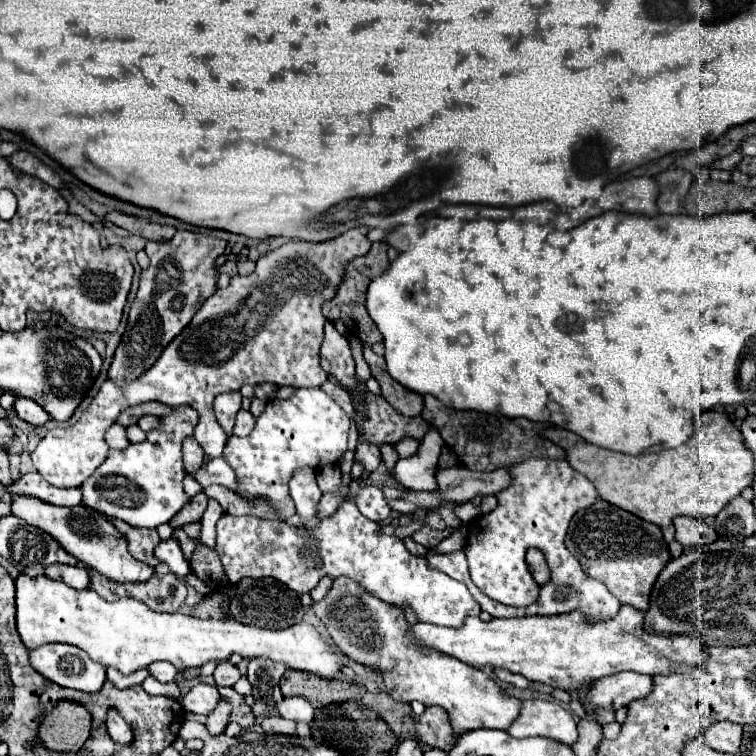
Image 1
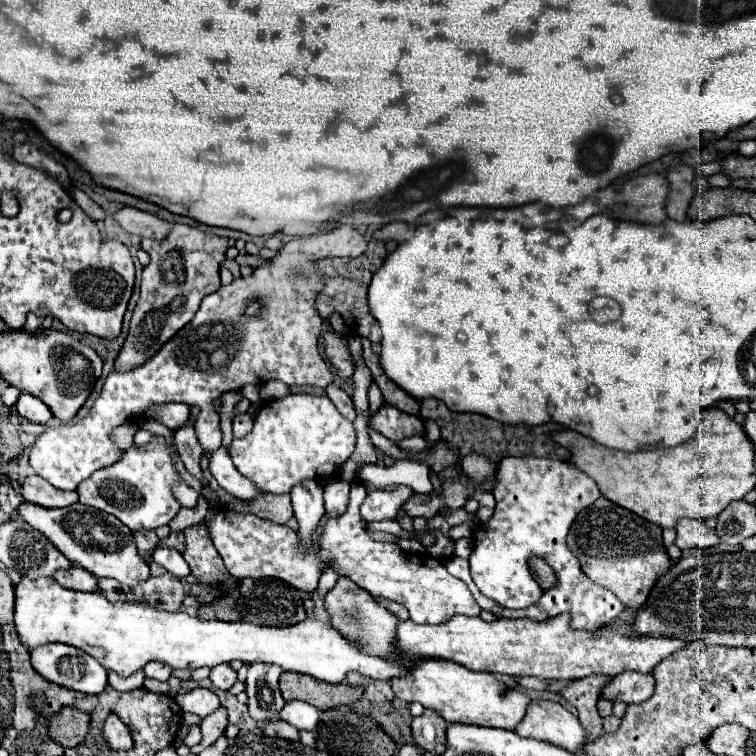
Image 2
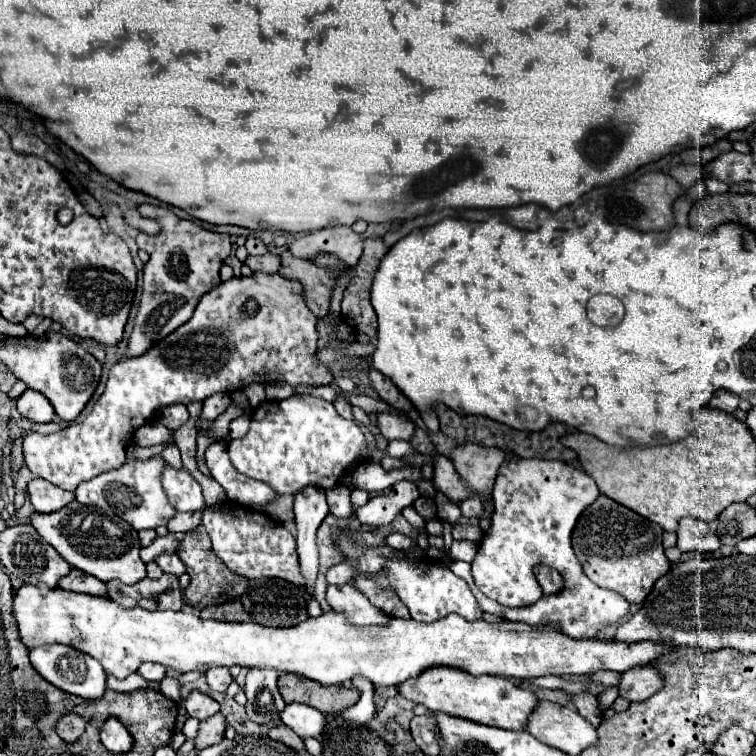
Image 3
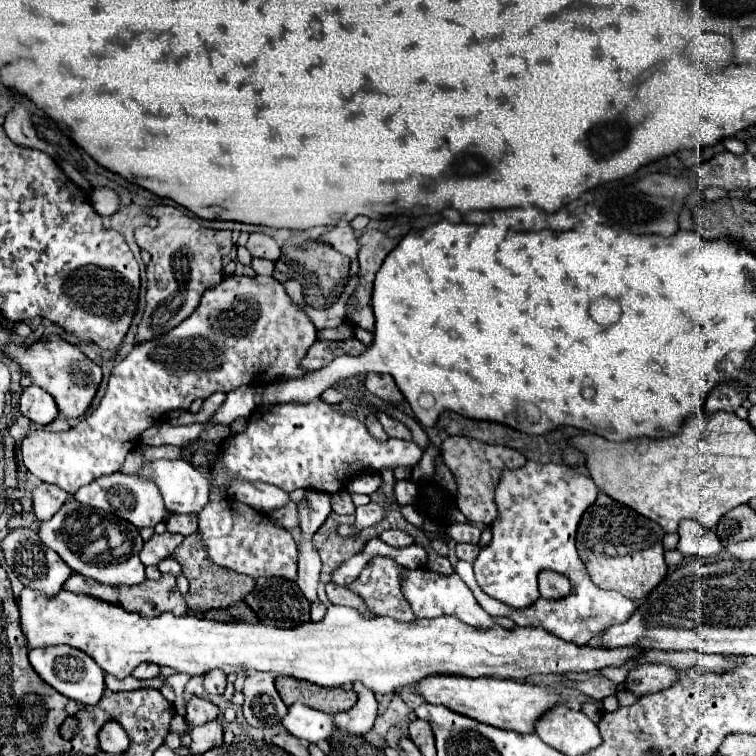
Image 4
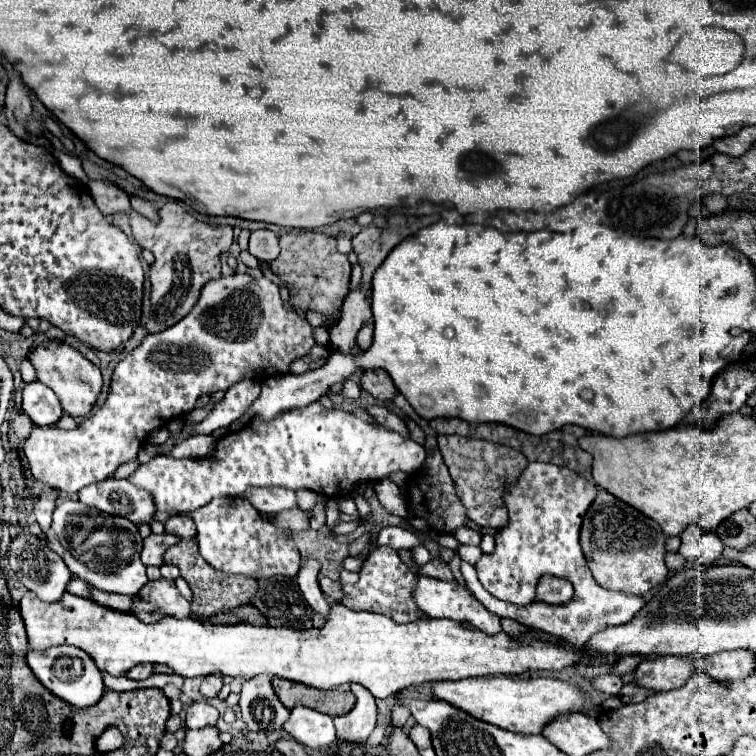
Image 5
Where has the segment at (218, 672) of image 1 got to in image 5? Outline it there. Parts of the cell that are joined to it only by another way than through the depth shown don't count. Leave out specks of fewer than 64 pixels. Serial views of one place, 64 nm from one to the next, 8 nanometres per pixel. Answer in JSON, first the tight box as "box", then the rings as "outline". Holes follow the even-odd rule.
{"box":[200,674,222,700],"outline":[[[212,674],[212,676],[206,676],[206,678],[204,678],[204,682],[202,682],[202,686],[200,686],[200,694],[202,694],[206,700],[210,700],[212,696],[216,696],[216,694],[220,692],[220,688],[222,688],[222,678],[220,678],[220,674]]]}

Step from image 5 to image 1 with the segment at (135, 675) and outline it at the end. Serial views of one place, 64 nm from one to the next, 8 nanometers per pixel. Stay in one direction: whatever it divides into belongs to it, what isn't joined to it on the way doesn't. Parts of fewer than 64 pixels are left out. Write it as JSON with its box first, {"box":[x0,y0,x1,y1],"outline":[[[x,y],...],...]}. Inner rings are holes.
{"box":[148,662,178,682],"outline":[[[156,662],[156,664],[150,664],[150,666],[148,666],[148,672],[150,672],[156,680],[160,680],[160,682],[172,682],[178,670],[176,670],[172,664],[168,664],[168,662]]]}

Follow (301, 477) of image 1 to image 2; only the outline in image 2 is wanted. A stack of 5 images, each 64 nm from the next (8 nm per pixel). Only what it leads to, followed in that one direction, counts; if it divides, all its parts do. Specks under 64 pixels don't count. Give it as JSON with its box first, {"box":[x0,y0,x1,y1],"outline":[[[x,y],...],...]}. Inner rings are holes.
{"box":[290,480,324,554],"outline":[[[306,480],[296,484],[290,492],[294,516],[298,520],[298,536],[302,540],[302,548],[308,554],[314,554],[314,530],[324,516],[324,498],[322,484],[316,480]]]}

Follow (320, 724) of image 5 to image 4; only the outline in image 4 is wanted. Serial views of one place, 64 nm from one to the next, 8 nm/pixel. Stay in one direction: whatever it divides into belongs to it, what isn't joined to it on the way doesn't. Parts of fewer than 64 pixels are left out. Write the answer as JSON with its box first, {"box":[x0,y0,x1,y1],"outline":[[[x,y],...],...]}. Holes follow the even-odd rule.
{"box":[282,704,334,744],"outline":[[[294,704],[292,708],[288,708],[282,724],[292,736],[304,740],[306,744],[326,742],[334,732],[334,722],[330,714],[312,710],[304,704]]]}

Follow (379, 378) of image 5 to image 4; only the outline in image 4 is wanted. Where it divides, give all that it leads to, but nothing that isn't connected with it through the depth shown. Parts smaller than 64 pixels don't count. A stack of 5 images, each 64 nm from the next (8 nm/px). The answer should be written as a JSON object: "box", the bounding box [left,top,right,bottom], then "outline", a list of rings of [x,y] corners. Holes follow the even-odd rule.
{"box":[364,374,404,404],"outline":[[[368,374],[366,380],[364,380],[364,386],[368,392],[372,392],[374,396],[386,400],[386,402],[392,402],[392,404],[398,404],[404,400],[404,396],[400,394],[398,386],[394,384],[394,378],[390,374]]]}

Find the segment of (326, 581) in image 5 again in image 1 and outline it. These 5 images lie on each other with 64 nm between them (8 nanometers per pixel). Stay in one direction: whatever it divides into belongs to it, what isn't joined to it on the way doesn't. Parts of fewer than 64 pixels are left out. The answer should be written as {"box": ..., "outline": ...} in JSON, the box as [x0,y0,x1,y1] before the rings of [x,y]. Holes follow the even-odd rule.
{"box":[312,576,520,734],"outline":[[[344,576],[336,578],[332,590],[312,608],[324,620],[332,640],[354,662],[382,668],[384,684],[396,702],[418,700],[426,706],[444,708],[456,734],[482,726],[506,730],[520,716],[520,698],[500,690],[496,680],[492,680],[484,670],[468,668],[468,664],[452,660],[452,656],[412,644],[412,640],[404,636],[408,628],[404,614],[396,606],[390,606],[360,588],[354,580]]]}

